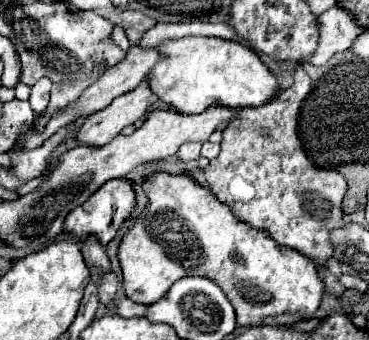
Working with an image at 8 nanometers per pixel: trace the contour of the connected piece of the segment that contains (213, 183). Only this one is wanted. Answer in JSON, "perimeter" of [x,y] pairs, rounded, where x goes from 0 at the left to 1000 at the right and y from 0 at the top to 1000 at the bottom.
{"perimeter":[[[808,194],[808,206],[802,206],[802,241],[797,241],[780,265],[764,265],[748,288],[737,288],[737,300],[726,300],[726,306],[705,312],[705,318],[683,318],[683,324],[667,324],[667,318],[661,318],[661,324],[650,329],[650,341],[634,347],[634,353],[607,376],[602,441],[596,441],[596,453],[591,453],[585,471],[569,471],[569,482],[564,482],[558,500],[553,500],[553,518],[558,518],[564,541],[569,541],[569,559],[585,565],[585,576],[596,576],[596,588],[602,588],[607,600],[618,600],[661,653],[672,653],[672,659],[688,665],[688,671],[721,676],[721,682],[732,688],[732,700],[743,700],[753,718],[780,724],[780,729],[791,729],[791,735],[808,735],[808,741],[829,747],[835,759],[851,765],[856,782],[878,782],[878,776],[905,753],[905,718],[900,718],[900,706],[894,706],[894,676],[927,671],[927,665],[932,665],[927,582],[932,582],[932,571],[938,571],[938,524],[932,524],[916,500],[878,500],[878,494],[862,494],[856,482],[846,482],[846,476],[835,471],[835,459],[829,459],[824,441],[818,441],[818,424],[813,424],[813,406],[808,406],[808,382],[802,382],[802,376],[808,376],[808,324],[813,324],[818,294],[835,282],[840,259],[846,259],[840,229],[835,229],[829,212]]]}

